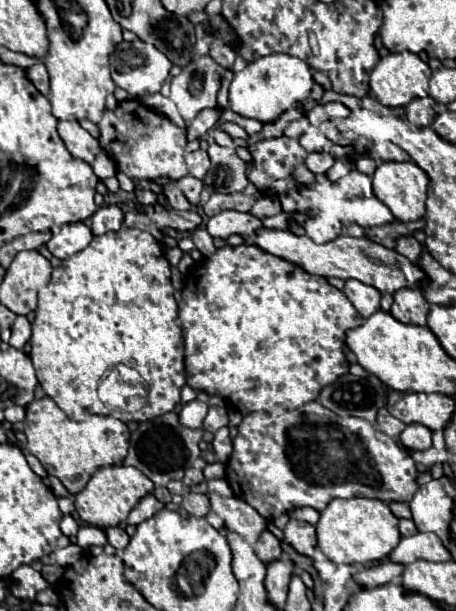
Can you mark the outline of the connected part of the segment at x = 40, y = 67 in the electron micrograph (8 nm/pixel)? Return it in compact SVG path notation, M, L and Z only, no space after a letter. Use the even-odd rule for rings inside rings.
M41 61L27 69L27 77L29 77L29 83L31 83L41 95L47 97L47 91L49 91L49 73L47 73L47 69L45 69L45 65L43 65Z

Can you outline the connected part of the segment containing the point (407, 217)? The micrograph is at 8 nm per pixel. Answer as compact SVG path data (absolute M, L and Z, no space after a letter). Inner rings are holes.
M381 161L373 173L373 193L379 197L393 213L393 217L401 223L417 221L425 217L425 199L427 199L427 185L429 175L421 171L415 163L397 163L397 161Z

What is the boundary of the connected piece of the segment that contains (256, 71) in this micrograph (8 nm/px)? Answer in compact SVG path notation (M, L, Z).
M271 53L251 61L243 71L233 75L229 85L229 109L241 117L251 117L261 123L273 123L277 117L293 105L303 105L313 87L313 71L299 57L287 53Z

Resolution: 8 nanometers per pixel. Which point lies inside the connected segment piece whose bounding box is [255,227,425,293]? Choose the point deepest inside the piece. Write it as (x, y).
(345, 257)

